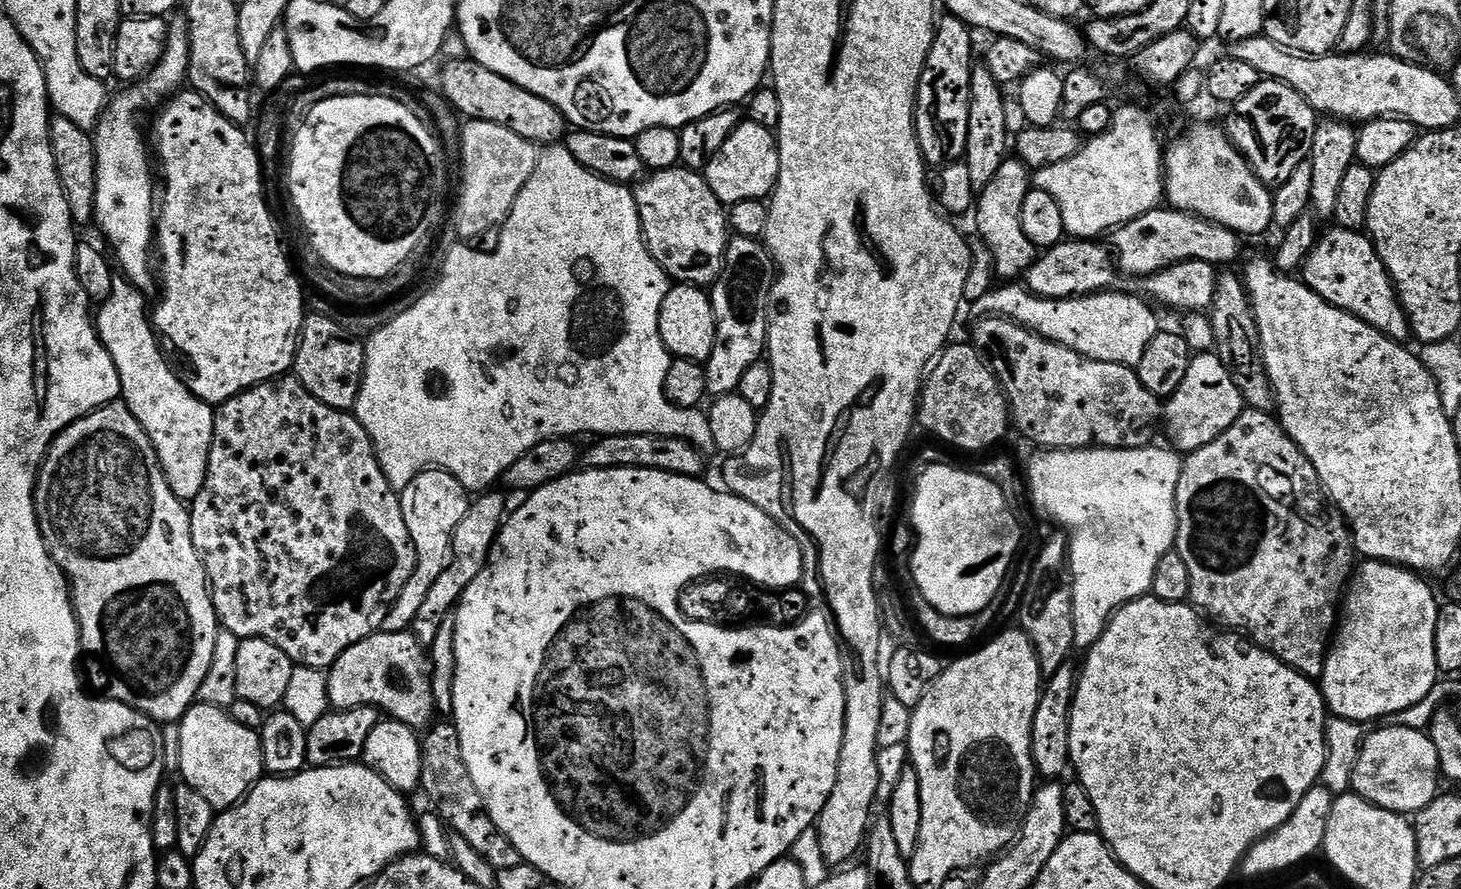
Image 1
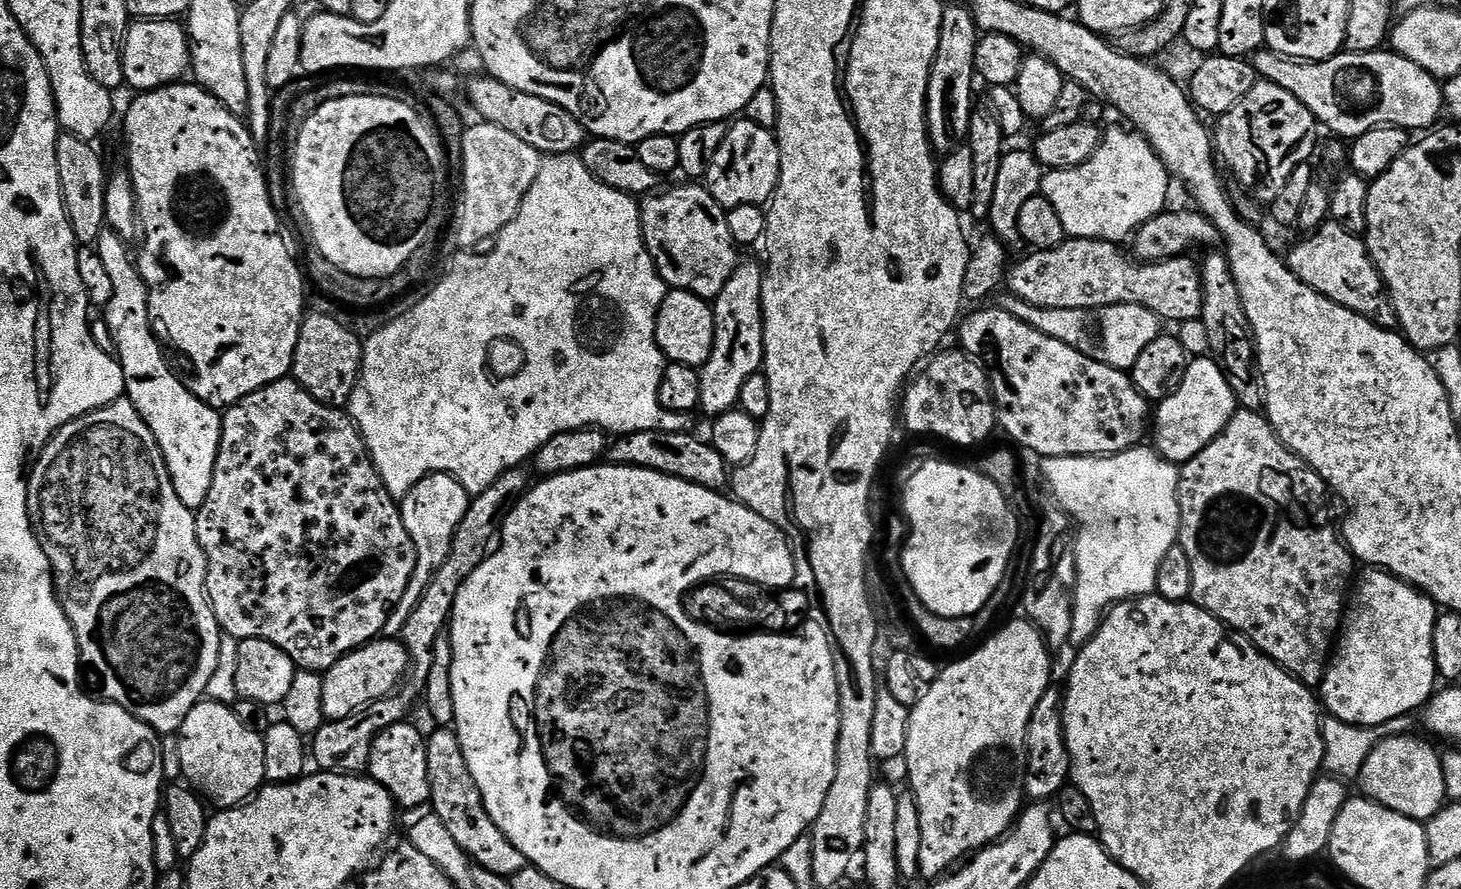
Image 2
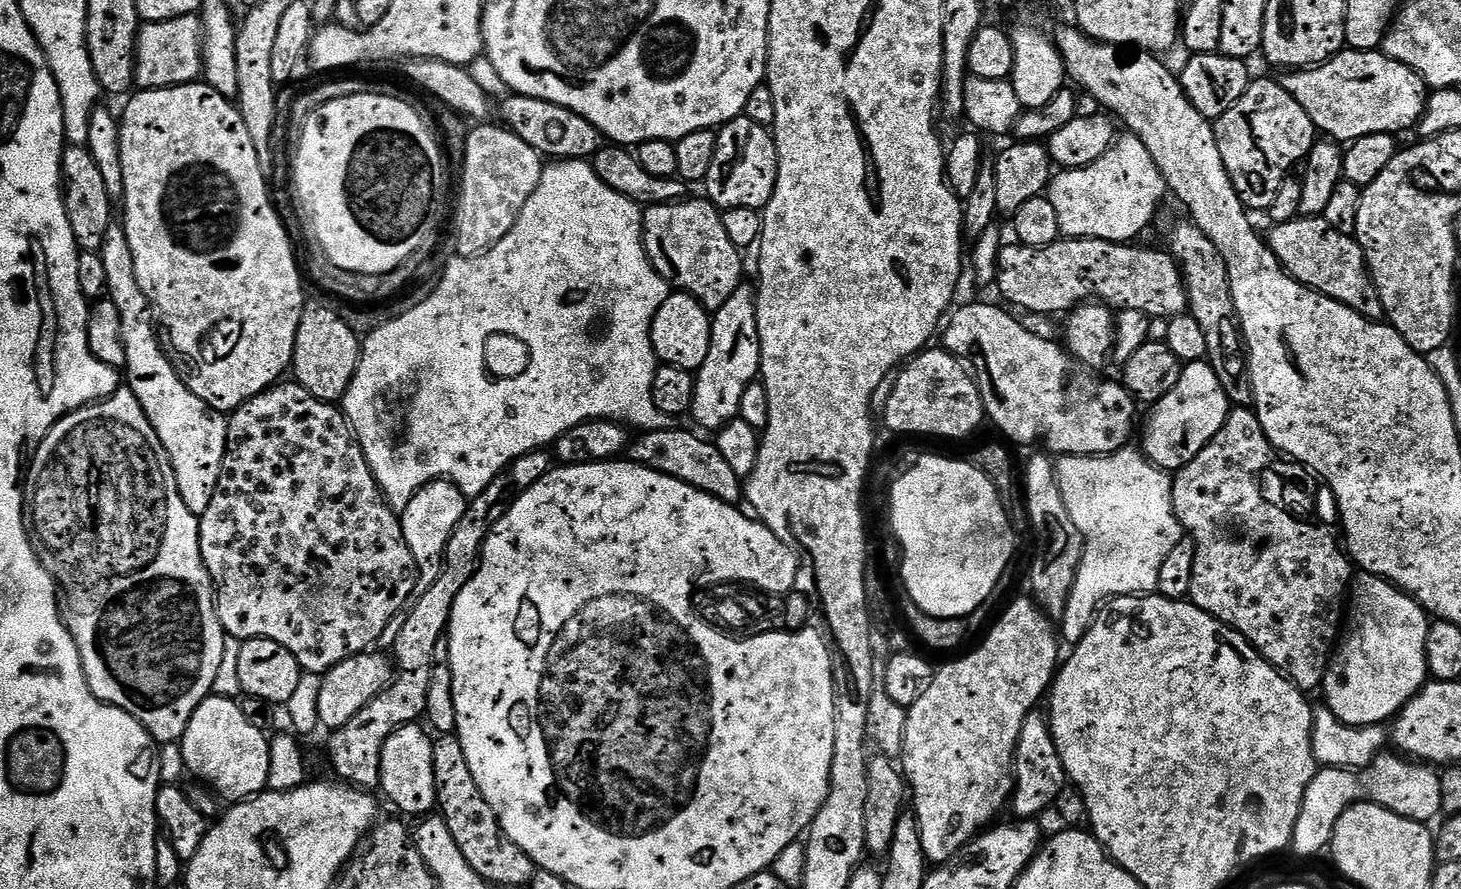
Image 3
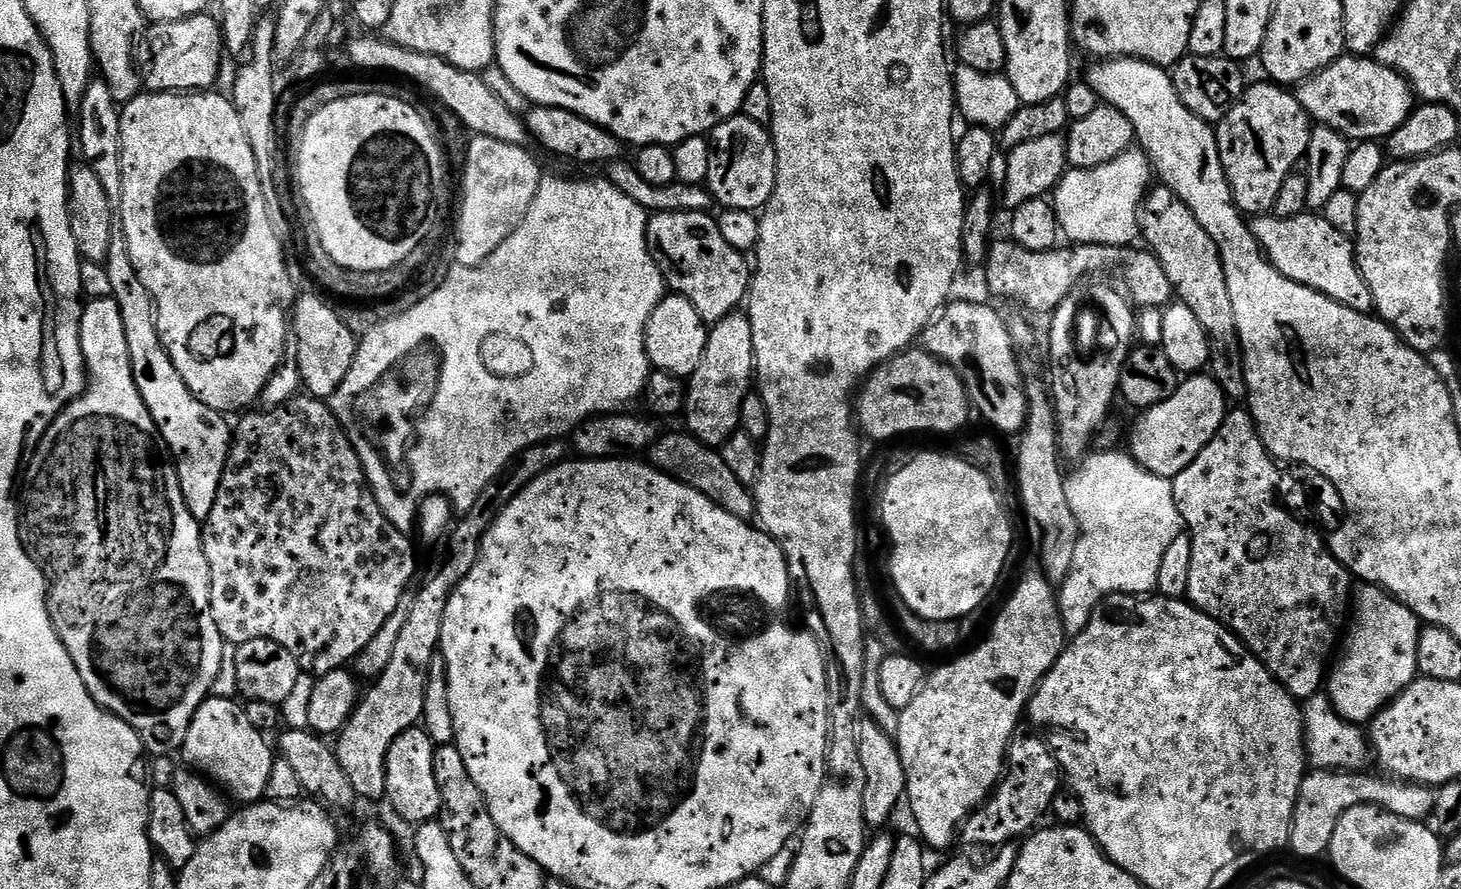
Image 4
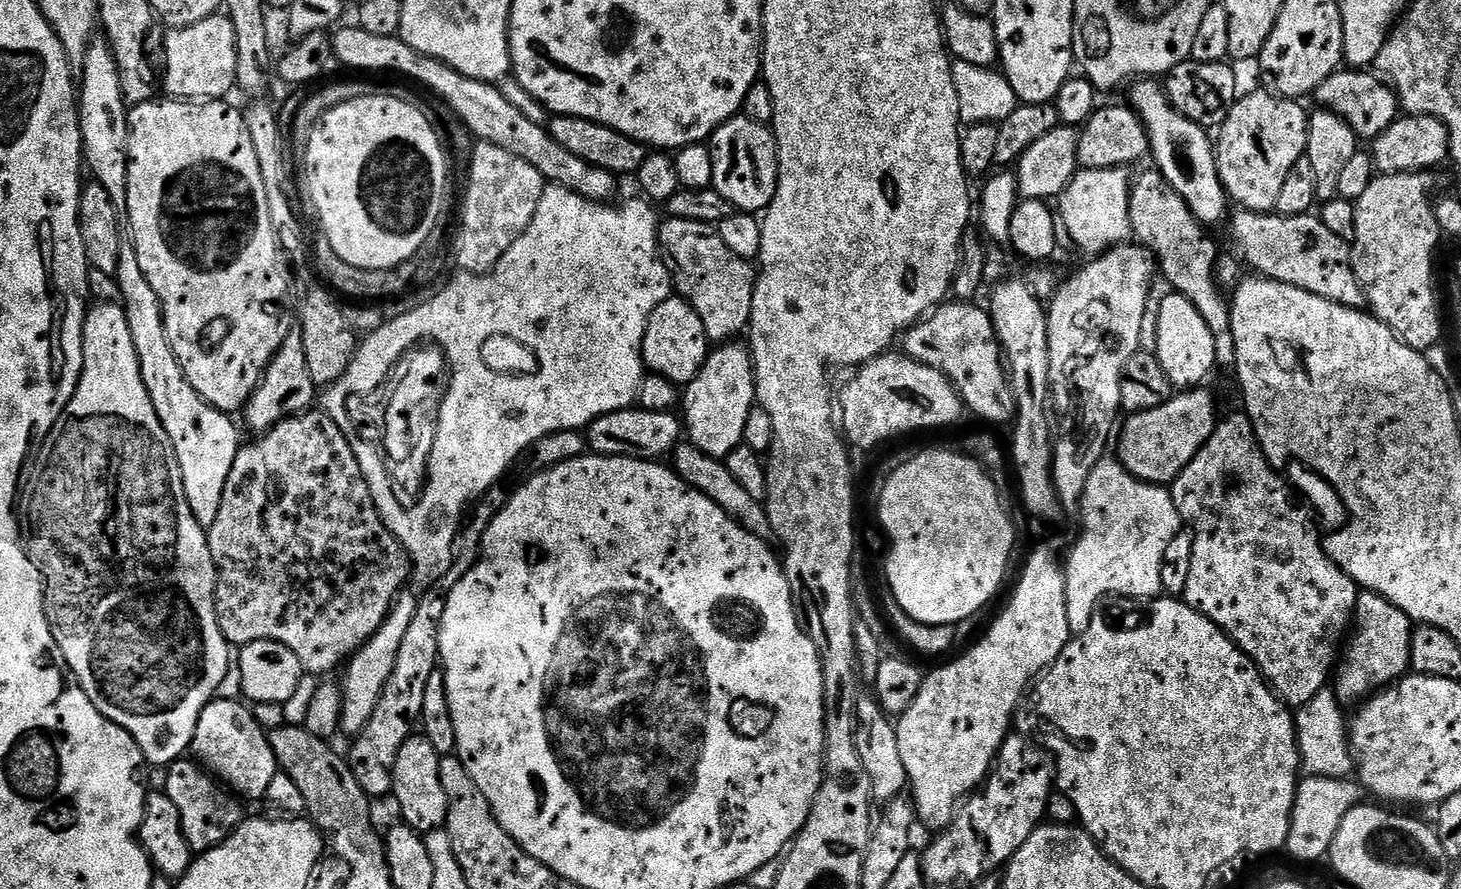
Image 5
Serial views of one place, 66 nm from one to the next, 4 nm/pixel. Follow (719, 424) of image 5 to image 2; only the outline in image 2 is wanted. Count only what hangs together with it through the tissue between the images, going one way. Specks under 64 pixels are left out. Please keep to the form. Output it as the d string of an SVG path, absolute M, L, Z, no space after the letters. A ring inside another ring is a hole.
M741 259L734 274L730 274L730 282L722 286L722 294L716 296L714 350L703 368L699 369L702 386L699 411L705 412L708 418L721 416L723 412L737 407L746 378L764 367L764 311L760 301L763 281L764 268L761 261L759 264L756 260Z

